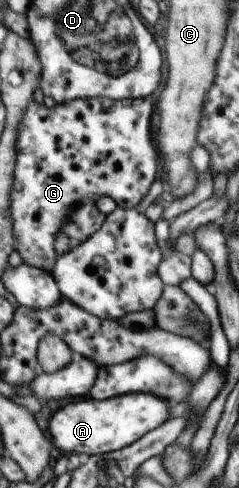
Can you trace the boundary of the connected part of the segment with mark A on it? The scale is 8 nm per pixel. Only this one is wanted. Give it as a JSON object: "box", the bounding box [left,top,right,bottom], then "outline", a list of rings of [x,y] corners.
{"box":[48,392,169,457],"outline":[[[130,392],[102,401],[88,396],[58,408],[48,422],[48,432],[51,442],[62,452],[82,457],[102,455],[121,450],[157,429],[168,420],[169,405],[166,400],[144,392]]]}

